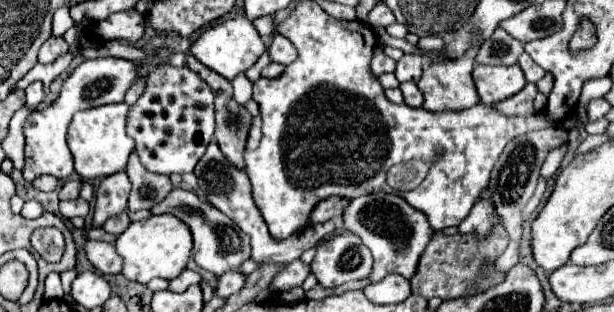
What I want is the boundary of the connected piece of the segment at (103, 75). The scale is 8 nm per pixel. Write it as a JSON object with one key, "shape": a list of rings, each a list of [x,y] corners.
{"shape":[[[96,58],[96,60],[84,60],[62,84],[60,96],[40,112],[32,112],[24,124],[24,138],[30,142],[30,146],[24,148],[24,168],[22,176],[25,180],[34,180],[42,174],[56,176],[58,180],[68,178],[74,172],[74,160],[70,156],[68,144],[66,144],[66,130],[72,120],[72,116],[80,110],[122,102],[126,90],[130,84],[138,78],[136,66],[128,60],[114,60],[114,58]]]}

